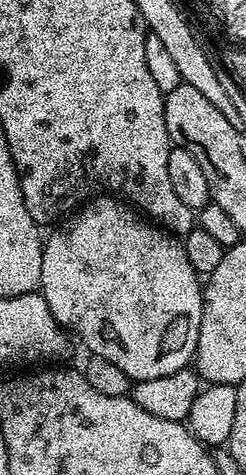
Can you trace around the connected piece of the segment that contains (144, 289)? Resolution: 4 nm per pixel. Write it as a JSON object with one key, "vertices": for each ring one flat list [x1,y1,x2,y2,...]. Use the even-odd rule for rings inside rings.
{"vertices":[[97,195,91,198,87,203,79,206,67,220,57,224,52,231,53,233,49,237,47,234,44,241,39,292,43,294,46,303,49,304,50,311,57,323,69,334,77,333,81,343,89,349,87,352,91,356,110,359,110,363,116,364,121,371,126,371,126,375,132,378,133,382,158,379,162,375,174,375,174,371,189,368,190,362,196,355,198,331,202,327,204,291,201,278,194,271,194,267,190,267,190,259,186,259,186,251,181,238,169,233,159,224,145,219,133,206,112,195]]}

